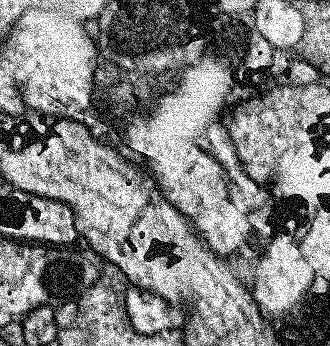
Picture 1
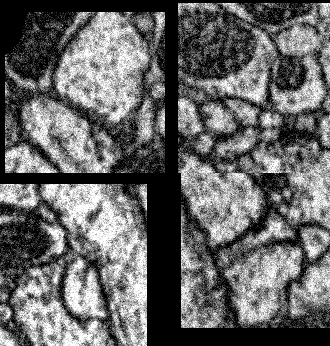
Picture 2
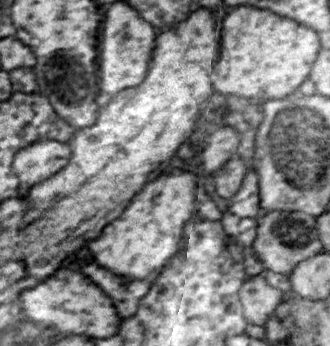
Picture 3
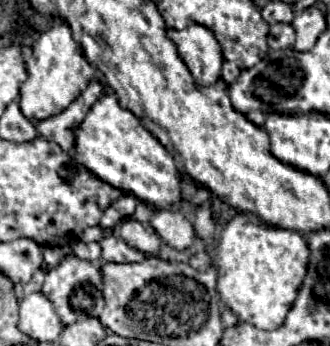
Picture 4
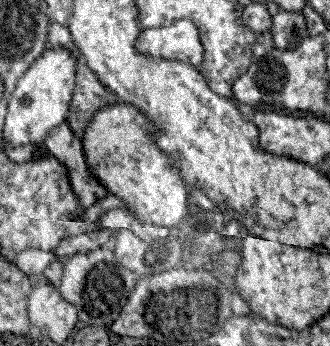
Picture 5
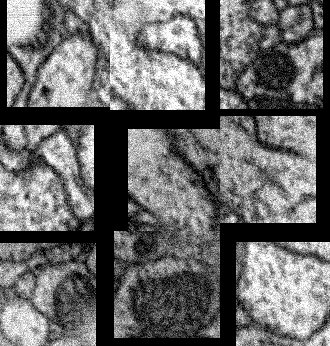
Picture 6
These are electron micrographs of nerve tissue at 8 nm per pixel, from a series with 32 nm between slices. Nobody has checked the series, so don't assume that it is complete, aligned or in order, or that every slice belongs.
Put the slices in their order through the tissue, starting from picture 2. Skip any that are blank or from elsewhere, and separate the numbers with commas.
2, 4, 3, 1, 6, 5

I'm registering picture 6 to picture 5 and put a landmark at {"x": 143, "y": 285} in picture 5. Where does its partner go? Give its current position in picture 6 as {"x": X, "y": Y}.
{"x": 133, "y": 276}

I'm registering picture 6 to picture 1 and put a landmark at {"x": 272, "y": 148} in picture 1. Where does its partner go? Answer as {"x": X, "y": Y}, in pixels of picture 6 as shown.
{"x": 29, "y": 197}

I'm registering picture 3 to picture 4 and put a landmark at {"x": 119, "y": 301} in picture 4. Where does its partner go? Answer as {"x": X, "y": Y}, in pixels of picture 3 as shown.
{"x": 297, "y": 197}

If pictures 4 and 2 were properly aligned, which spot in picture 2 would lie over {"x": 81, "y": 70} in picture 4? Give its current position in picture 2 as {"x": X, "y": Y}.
{"x": 236, "y": 276}

